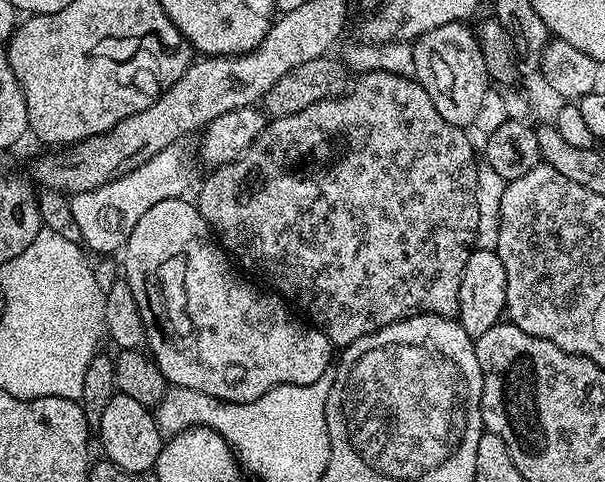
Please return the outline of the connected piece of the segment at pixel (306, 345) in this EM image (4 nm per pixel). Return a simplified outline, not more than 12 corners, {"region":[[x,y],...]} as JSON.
{"region":[[182,197],[123,248],[175,387],[253,403],[330,370],[329,339],[244,287]]}

